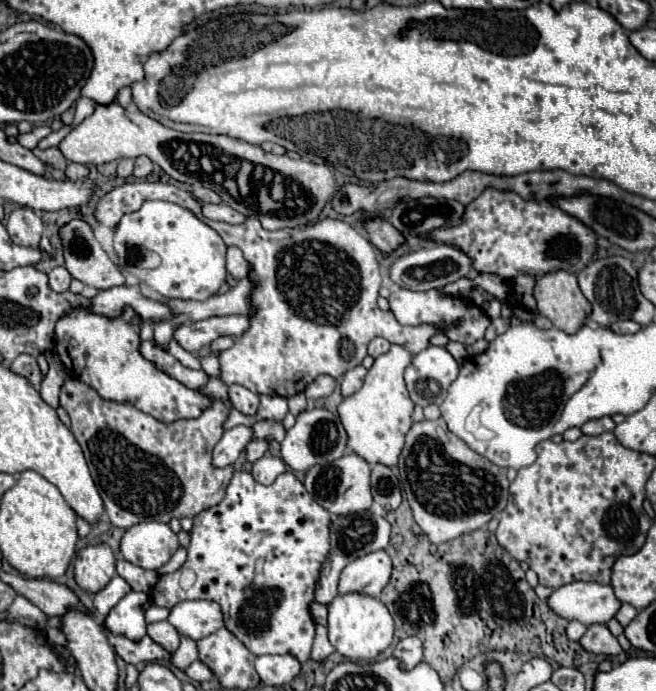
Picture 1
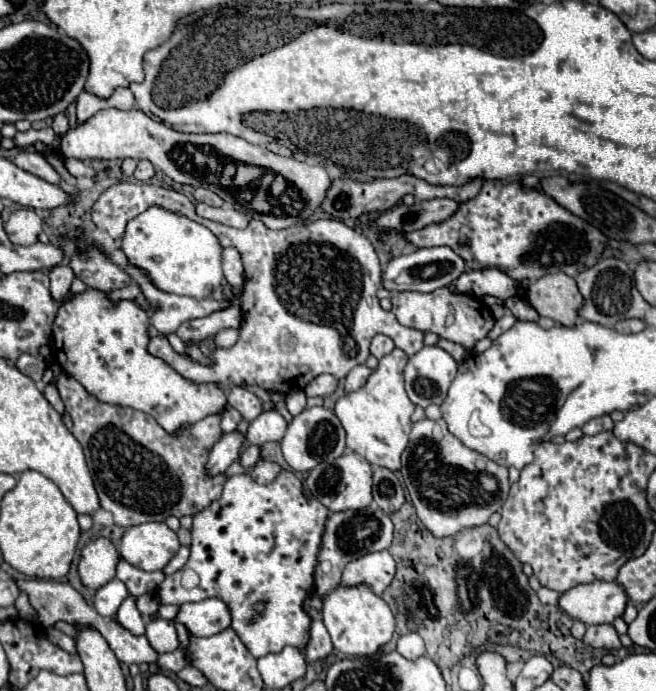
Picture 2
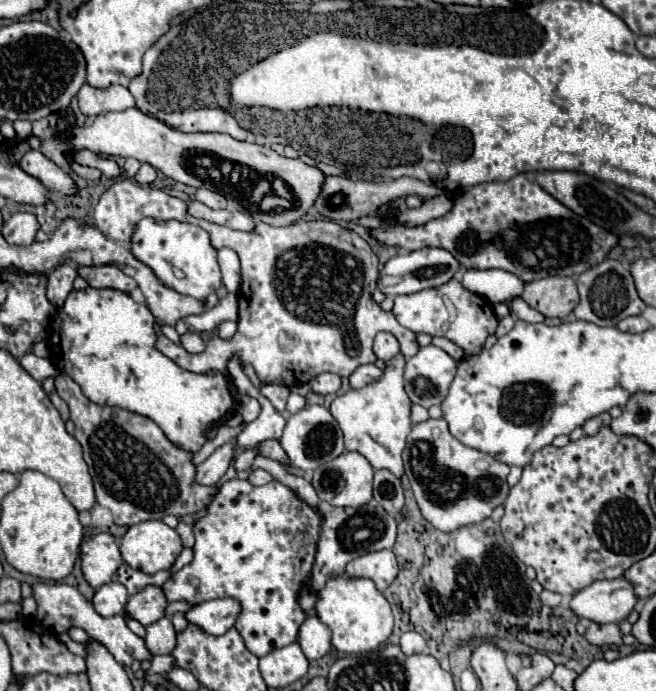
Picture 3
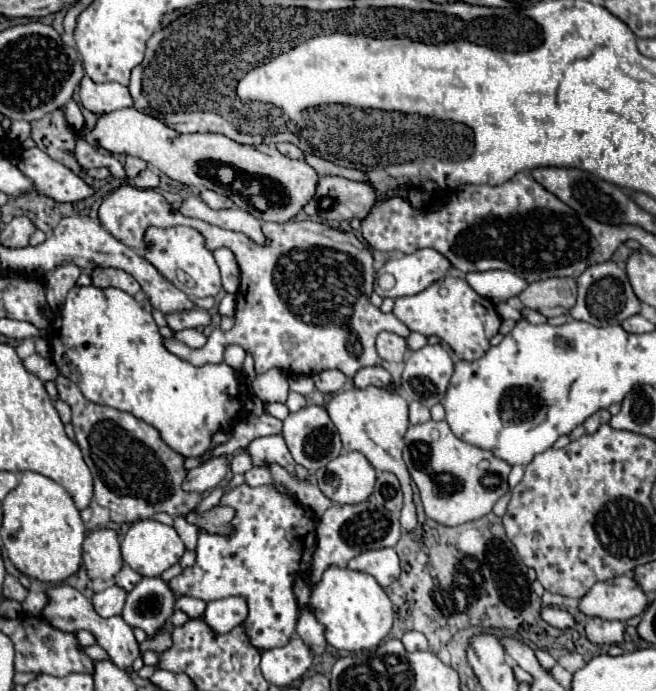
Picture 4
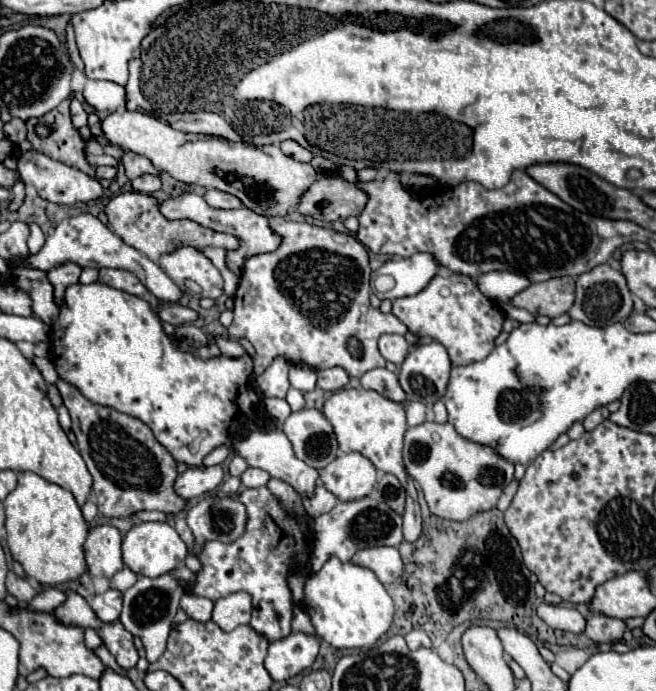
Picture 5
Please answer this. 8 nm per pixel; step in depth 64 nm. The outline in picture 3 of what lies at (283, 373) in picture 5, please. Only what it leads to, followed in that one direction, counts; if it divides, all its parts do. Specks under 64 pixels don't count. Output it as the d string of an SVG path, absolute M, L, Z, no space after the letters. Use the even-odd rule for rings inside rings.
M262 384L260 392L272 402L272 406L278 410L278 412L286 412L286 398L290 394L290 390L286 386L280 386L280 384Z

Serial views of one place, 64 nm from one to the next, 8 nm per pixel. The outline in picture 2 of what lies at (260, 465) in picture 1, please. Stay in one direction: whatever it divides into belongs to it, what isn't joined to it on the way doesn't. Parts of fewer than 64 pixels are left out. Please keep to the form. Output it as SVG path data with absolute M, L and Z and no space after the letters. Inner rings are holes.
M258 460L256 462L256 466L254 466L254 470L252 470L252 478L258 482L258 484L270 484L278 474L280 474L280 464L276 464L276 462L270 462L270 460Z

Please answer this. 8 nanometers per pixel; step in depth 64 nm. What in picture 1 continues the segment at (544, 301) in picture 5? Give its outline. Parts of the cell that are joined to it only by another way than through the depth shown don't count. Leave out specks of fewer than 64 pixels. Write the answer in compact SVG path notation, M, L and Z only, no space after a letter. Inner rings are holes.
M564 270L538 278L534 298L538 312L568 334L576 334L592 310L590 302L580 292L576 274Z

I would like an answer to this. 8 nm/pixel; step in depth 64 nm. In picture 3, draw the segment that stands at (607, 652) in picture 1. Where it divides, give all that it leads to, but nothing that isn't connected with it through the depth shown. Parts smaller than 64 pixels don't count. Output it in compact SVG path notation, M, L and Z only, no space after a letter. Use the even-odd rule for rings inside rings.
M590 624L584 636L594 646L620 646L622 634L618 624Z

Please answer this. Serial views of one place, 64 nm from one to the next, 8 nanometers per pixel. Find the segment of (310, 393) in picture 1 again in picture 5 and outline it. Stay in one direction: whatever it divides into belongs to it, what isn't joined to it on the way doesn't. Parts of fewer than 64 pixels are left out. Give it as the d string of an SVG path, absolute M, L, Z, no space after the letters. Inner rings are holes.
M328 368L318 372L318 384L324 392L336 392L348 384L348 374L342 368Z

